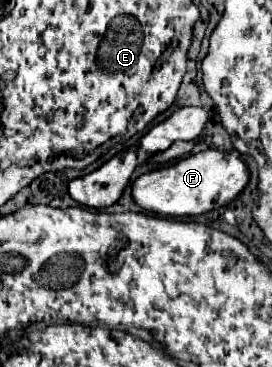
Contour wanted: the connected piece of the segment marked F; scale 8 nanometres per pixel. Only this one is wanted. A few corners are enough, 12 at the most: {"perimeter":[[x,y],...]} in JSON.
{"perimeter":[[203,150],[139,176],[149,214],[205,214],[237,198],[237,152]]}

